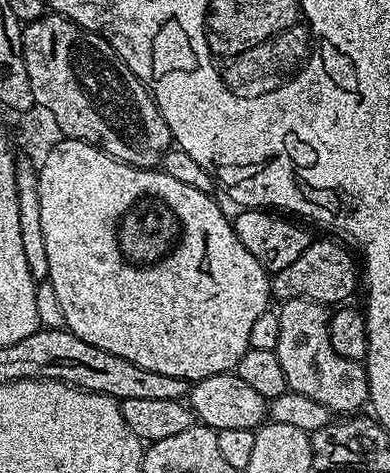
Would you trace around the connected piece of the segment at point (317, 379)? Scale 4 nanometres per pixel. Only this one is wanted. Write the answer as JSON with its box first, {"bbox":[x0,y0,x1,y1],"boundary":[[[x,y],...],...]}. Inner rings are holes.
{"bbox":[274,298,368,416],"boundary":[[[294,298],[282,303],[277,313],[280,322],[280,335],[274,350],[277,360],[281,360],[281,372],[285,372],[288,390],[301,396],[309,396],[323,404],[327,411],[347,416],[359,412],[368,405],[367,371],[360,363],[345,360],[333,352],[329,344],[329,310],[322,302],[308,298]]]}

